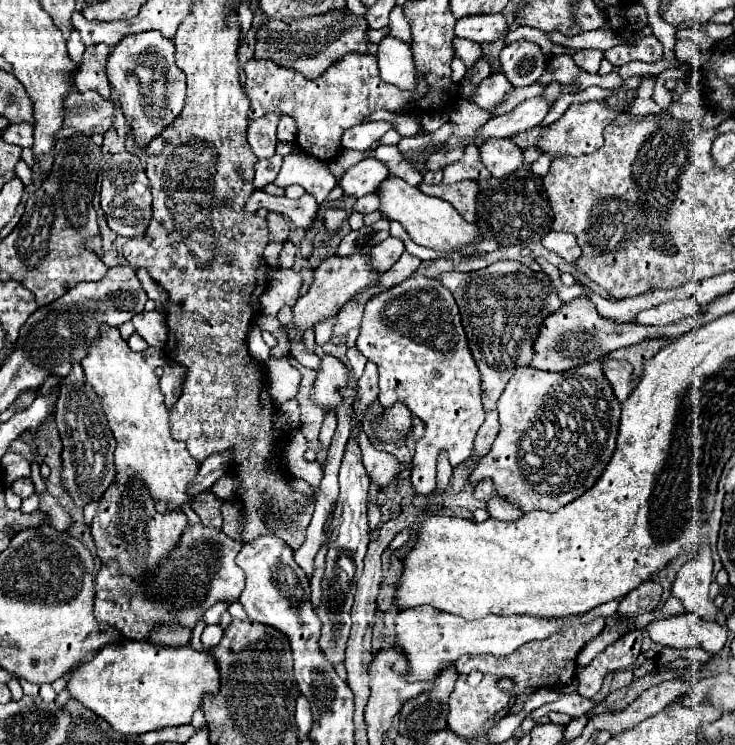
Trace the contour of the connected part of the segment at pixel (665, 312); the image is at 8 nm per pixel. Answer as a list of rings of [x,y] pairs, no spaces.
[[[672,299],[672,301],[666,301],[656,307],[640,311],[636,315],[636,323],[640,323],[640,325],[668,325],[668,323],[680,321],[688,315],[692,315],[692,317],[700,315],[698,303],[692,299],[682,299],[682,301]]]

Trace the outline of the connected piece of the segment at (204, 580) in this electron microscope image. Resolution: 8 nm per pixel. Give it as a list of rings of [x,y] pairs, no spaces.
[[[202,523],[186,527],[184,535],[172,553],[156,571],[154,581],[144,587],[136,587],[128,575],[120,575],[116,563],[103,564],[96,575],[94,617],[100,627],[118,627],[126,639],[142,641],[148,635],[148,623],[156,619],[168,619],[168,623],[180,623],[194,627],[198,617],[218,601],[236,601],[244,589],[244,573],[234,563],[242,541],[226,537],[222,531],[212,531]]]

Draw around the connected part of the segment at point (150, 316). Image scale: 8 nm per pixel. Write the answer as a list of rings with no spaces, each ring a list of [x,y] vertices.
[[[158,311],[136,313],[132,323],[150,347],[164,347],[166,345],[166,339],[168,339],[166,319]]]

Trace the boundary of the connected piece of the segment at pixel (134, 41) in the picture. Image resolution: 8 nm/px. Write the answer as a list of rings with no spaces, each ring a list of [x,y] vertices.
[[[144,31],[122,37],[108,55],[106,71],[110,85],[118,93],[126,121],[136,135],[136,145],[140,147],[148,145],[152,137],[164,131],[164,127],[168,127],[168,123],[172,123],[184,107],[184,71],[176,67],[172,39],[160,35],[160,31]]]

